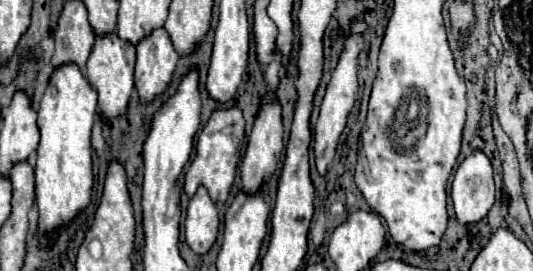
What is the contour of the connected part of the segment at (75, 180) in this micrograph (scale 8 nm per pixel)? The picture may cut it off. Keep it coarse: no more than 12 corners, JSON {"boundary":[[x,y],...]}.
{"boundary":[[54,67],[38,109],[40,233],[90,203],[98,93]]}

